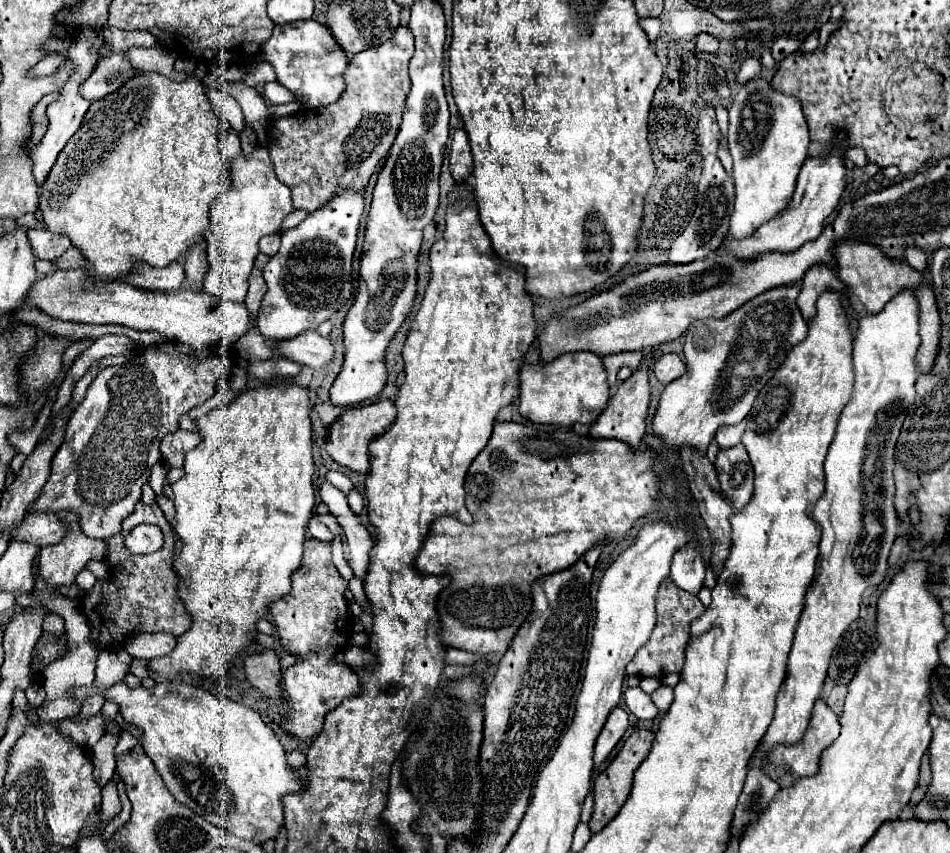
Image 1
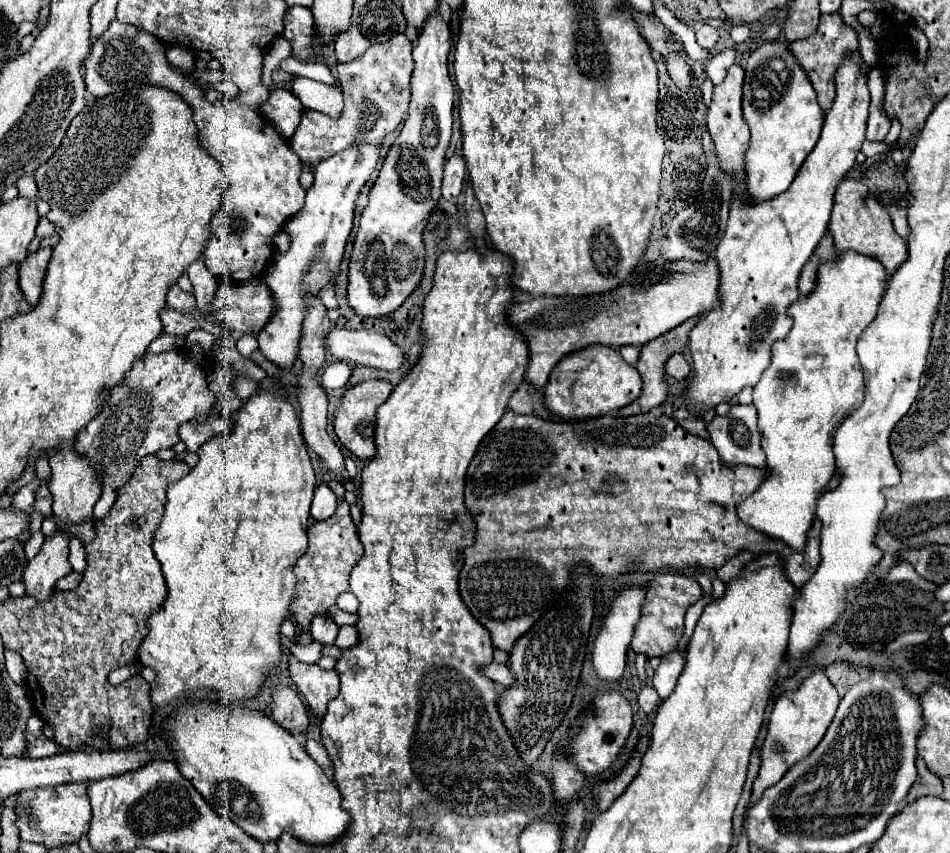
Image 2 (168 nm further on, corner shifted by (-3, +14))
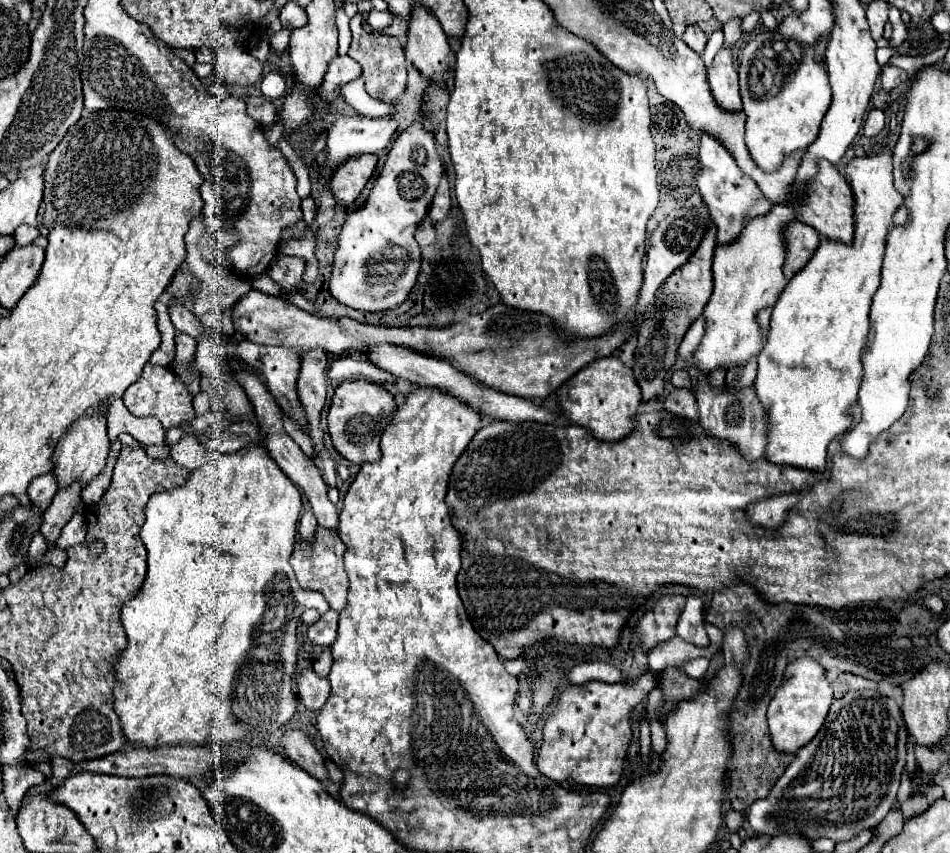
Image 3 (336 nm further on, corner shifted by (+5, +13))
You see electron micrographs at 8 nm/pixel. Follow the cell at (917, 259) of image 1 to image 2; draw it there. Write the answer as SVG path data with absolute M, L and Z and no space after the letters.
M891 205L889 207L889 213L891 213L891 219L893 219L893 225L895 225L895 231L903 237L903 239L909 239L909 223L907 223L907 211L903 207L897 207L897 205Z

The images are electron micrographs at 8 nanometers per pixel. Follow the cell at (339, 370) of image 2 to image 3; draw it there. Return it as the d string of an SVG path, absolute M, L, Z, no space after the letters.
M339 358L333 360L329 370L327 370L329 378L339 378L339 380L369 380L373 384L399 384L399 378L373 366L369 360L357 360L357 358Z

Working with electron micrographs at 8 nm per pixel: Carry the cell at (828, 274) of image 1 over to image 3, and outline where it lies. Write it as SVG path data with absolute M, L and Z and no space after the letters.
M789 222L789 230L785 230L785 244L787 244L787 256L783 274L787 280L791 280L813 256L813 252L819 246L819 232L803 222Z

